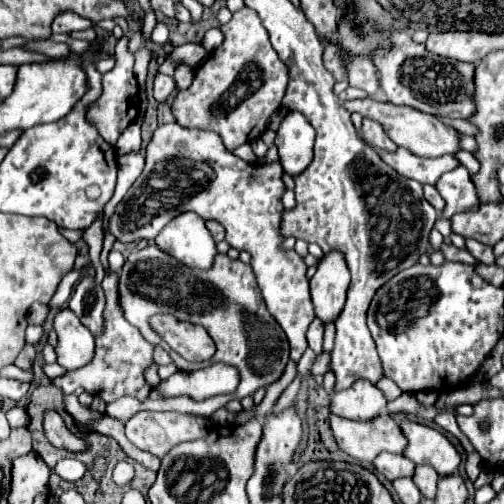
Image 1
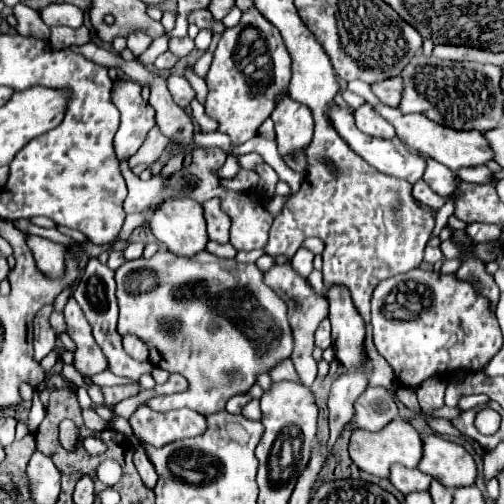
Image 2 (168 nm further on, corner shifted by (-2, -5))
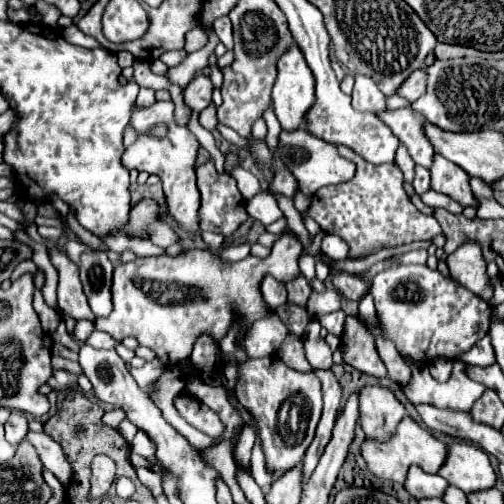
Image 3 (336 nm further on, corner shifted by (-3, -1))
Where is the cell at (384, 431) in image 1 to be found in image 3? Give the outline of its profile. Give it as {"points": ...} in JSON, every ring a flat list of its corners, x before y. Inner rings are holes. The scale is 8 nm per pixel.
{"points":[[409,415,401,419,395,433,389,441,377,441,377,439,365,439,361,445,361,455,369,467,369,471,381,479,403,483,407,469,411,465,419,465,427,473,437,473,437,469,443,465,447,455,447,445,443,445,439,439,435,439,427,429,423,429,415,419]]}

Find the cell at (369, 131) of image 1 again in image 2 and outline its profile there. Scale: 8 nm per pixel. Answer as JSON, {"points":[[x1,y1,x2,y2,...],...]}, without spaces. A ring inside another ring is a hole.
{"points":[[368,103,360,105,360,107,354,111,354,117,356,117,358,129,364,131,364,133,368,133,368,135,386,137,386,139,390,139,390,137,396,135,396,129,394,129,388,121,384,121,384,117,378,115,378,113,374,111,374,107,368,105]]}

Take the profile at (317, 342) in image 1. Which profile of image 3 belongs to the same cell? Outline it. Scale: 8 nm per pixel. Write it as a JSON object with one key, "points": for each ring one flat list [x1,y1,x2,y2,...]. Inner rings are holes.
{"points":[[343,311,327,313,327,315,319,317,319,323,321,323,321,327,327,329,327,333,341,335,341,333,343,333,343,323,345,323,345,313,343,313]]}

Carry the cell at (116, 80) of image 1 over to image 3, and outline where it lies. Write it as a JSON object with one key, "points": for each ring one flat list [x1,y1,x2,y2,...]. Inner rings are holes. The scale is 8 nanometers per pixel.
{"points":[[155,101,149,107,139,107,133,105,131,111,131,121,129,125,135,129,137,133,137,141,133,145,129,145,123,153,123,165,127,169,133,169,137,163,137,171,145,171,145,173,153,173,161,179,163,183,163,191,165,191,165,209,167,215,177,221,177,225,193,235,199,233,199,189,195,185,195,159,197,159,197,149,199,149,199,141,195,139,195,135,187,129,175,123,173,117,173,103,171,101],[155,125,167,125,167,135,165,137,155,137,151,131]]}

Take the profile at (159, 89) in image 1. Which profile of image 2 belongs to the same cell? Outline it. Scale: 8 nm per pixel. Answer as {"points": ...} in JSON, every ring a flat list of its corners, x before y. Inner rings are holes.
{"points":[[170,75,170,79,168,79,168,89,170,89,174,101,176,101,180,107,190,107,190,101,196,97,192,85,190,85,184,77,180,77,180,75]]}

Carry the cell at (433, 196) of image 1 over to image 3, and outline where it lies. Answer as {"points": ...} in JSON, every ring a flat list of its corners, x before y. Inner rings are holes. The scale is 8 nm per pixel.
{"points":[[415,169,415,181,413,181,413,187,415,187,415,193,417,195,423,195,425,191,431,189,429,185,429,171,427,169]]}

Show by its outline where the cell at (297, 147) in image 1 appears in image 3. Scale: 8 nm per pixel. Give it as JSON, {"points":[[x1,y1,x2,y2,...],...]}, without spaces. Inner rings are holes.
{"points":[[293,45,277,63,277,79,271,91,273,99,273,111,281,123,283,131,297,131,301,127,307,127,307,113,315,103,315,79,307,63,303,61,303,53,299,53,297,45]]}

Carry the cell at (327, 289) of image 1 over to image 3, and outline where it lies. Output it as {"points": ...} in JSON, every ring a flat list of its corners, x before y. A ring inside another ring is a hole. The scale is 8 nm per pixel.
{"points":[[347,315,345,331,341,337,341,349,343,349,343,361,347,365,373,377,387,377,387,369,383,361,379,361,375,349,375,339,359,317]]}

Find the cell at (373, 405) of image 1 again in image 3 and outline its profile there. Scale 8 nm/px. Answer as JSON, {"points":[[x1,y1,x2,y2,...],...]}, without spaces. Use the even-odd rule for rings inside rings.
{"points":[[369,385,359,393,361,427,367,437,387,441,395,425,405,417,405,407,387,387]]}

